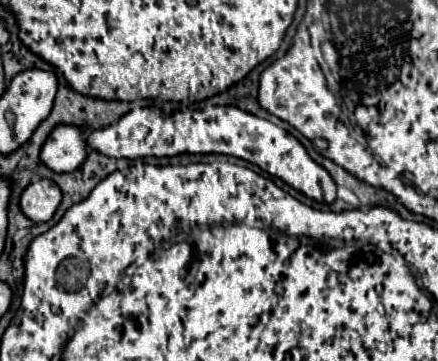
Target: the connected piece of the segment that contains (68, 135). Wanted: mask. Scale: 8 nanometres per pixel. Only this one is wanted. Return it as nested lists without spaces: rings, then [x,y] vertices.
[[[72,125],[56,127],[40,151],[40,161],[54,173],[76,171],[86,159],[84,133]]]

